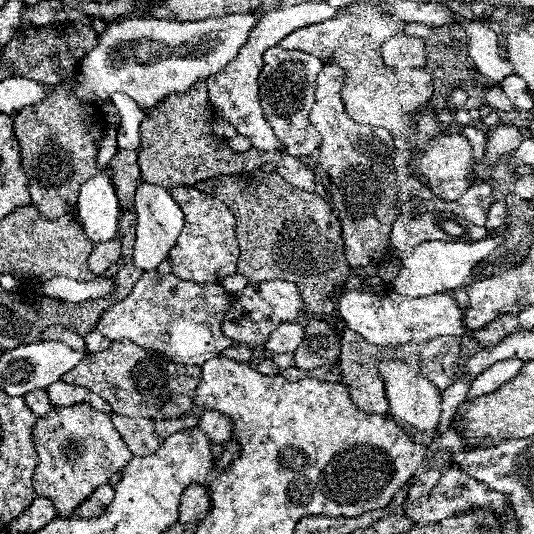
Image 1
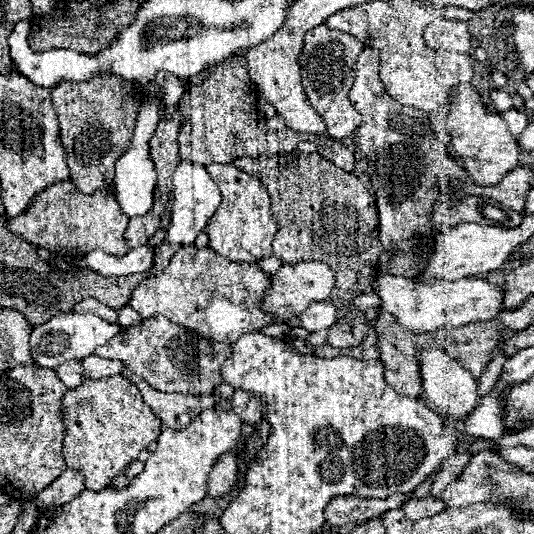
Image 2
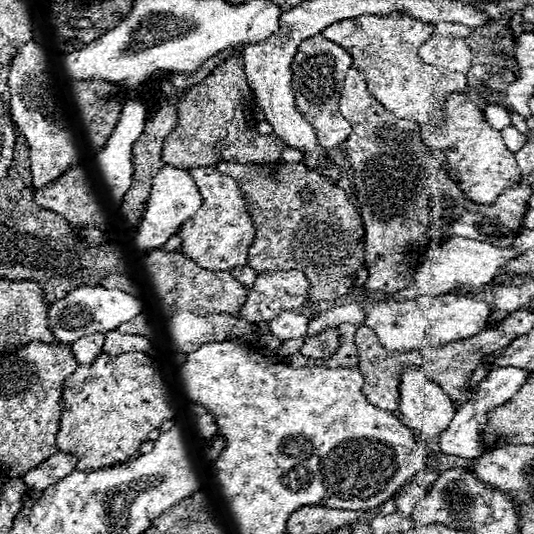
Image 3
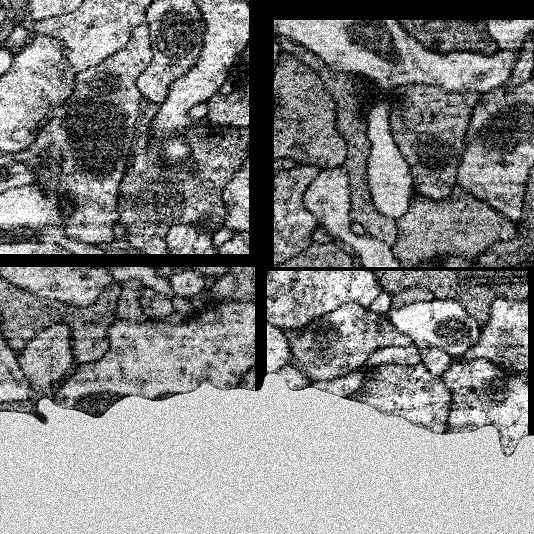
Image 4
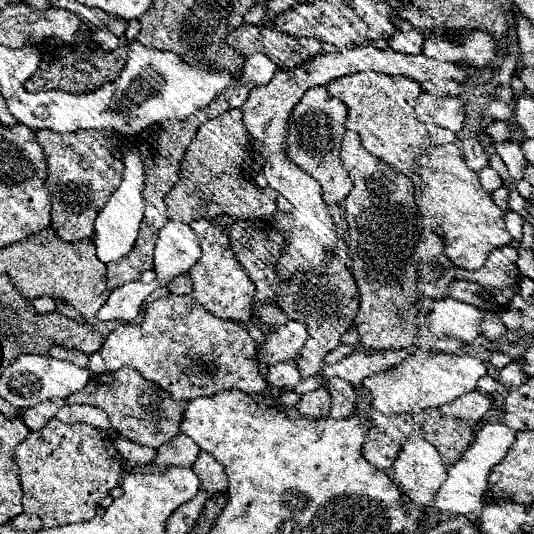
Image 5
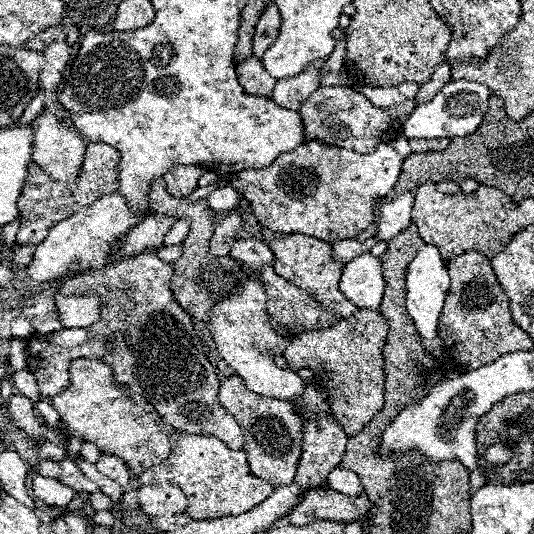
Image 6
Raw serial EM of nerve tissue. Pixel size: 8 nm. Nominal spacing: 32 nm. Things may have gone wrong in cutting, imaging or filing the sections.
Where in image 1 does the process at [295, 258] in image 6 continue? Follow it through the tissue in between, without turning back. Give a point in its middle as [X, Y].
[207, 251]

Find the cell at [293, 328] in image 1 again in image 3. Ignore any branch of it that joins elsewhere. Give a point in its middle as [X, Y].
[289, 326]

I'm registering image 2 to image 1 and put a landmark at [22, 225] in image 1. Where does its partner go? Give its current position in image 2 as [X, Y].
[59, 198]

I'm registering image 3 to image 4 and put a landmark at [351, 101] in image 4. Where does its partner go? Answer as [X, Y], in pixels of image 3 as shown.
[166, 99]

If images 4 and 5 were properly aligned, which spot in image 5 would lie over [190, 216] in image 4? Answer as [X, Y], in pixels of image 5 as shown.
[285, 312]

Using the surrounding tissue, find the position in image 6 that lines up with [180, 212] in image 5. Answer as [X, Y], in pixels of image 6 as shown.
[371, 318]

